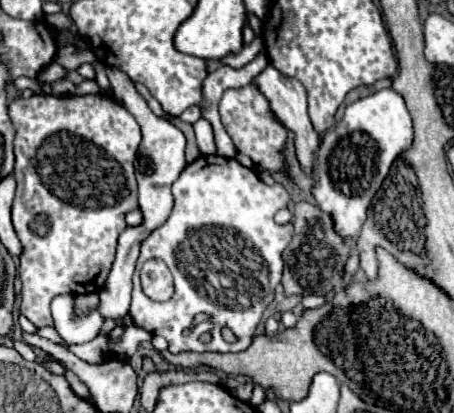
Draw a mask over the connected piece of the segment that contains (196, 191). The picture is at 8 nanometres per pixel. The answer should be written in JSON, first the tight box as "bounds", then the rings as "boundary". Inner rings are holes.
{"bounds":[130,155,292,353],"boundary":[[[218,155],[200,157],[194,163],[190,163],[182,171],[182,175],[174,181],[172,193],[174,193],[174,207],[168,221],[160,225],[156,231],[152,231],[150,237],[142,243],[136,271],[132,277],[134,289],[132,289],[130,315],[138,327],[146,329],[152,335],[162,335],[168,341],[172,353],[244,351],[252,341],[252,335],[262,319],[264,309],[274,299],[274,283],[270,281],[270,269],[282,273],[284,267],[282,251],[290,243],[292,229],[280,229],[280,225],[274,223],[274,215],[276,211],[288,205],[290,197],[282,185],[276,183],[270,187],[262,183],[252,169],[240,165],[236,159],[226,159]],[[152,257],[162,259],[174,275],[174,295],[164,303],[150,301],[140,289],[138,271],[142,263]],[[222,327],[232,329],[232,333],[236,335],[236,343],[224,341],[220,333]],[[202,333],[212,335],[210,343],[198,343],[198,337]]]}

